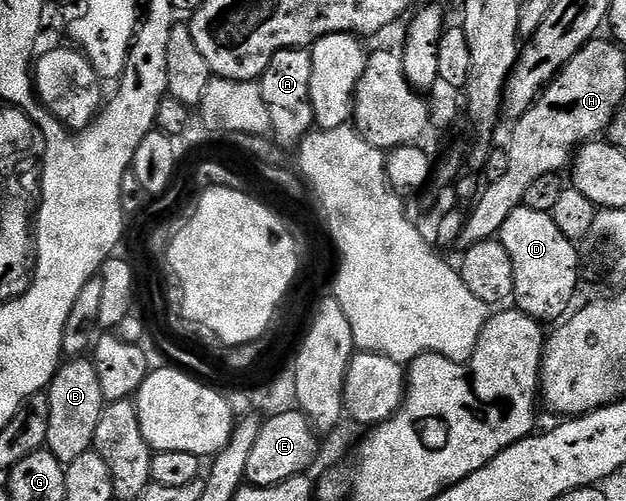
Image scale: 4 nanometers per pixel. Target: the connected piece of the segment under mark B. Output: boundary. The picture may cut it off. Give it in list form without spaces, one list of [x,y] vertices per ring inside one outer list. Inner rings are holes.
[[[66,360],[53,376],[47,392],[51,403],[51,419],[47,423],[45,444],[55,459],[63,463],[79,459],[79,455],[93,449],[95,427],[99,427],[99,415],[107,404],[92,360]]]

